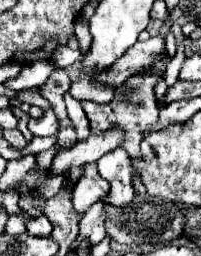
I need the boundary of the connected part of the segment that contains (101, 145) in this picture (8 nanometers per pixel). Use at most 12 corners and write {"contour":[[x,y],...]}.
{"contour":[[121,130],[93,134],[61,150],[47,172],[61,176],[73,166],[97,162],[115,150]]}

